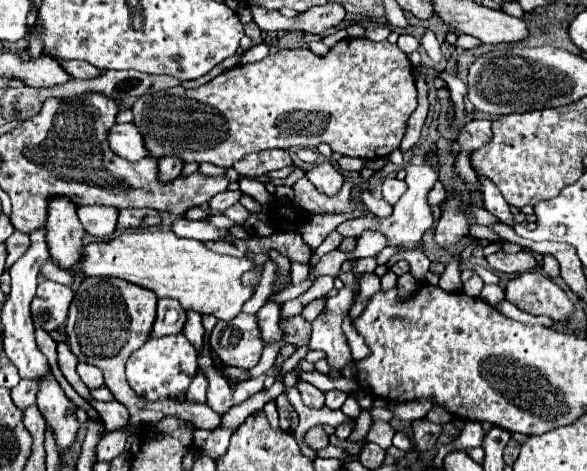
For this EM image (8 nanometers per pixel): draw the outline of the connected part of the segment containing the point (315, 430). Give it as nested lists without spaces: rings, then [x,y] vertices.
[[[312,427],[310,431],[306,431],[304,441],[306,441],[314,451],[320,449],[320,447],[328,447],[328,435],[326,435],[326,431],[324,431],[322,427]]]

